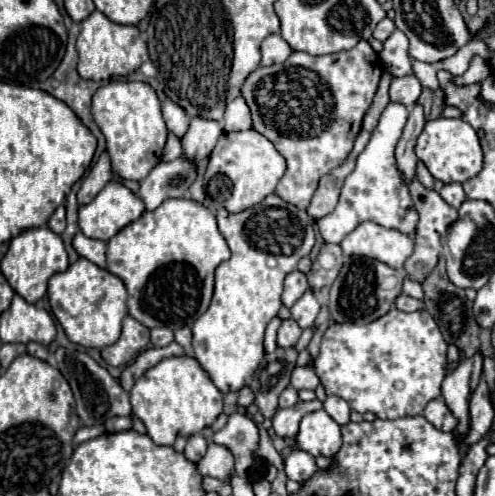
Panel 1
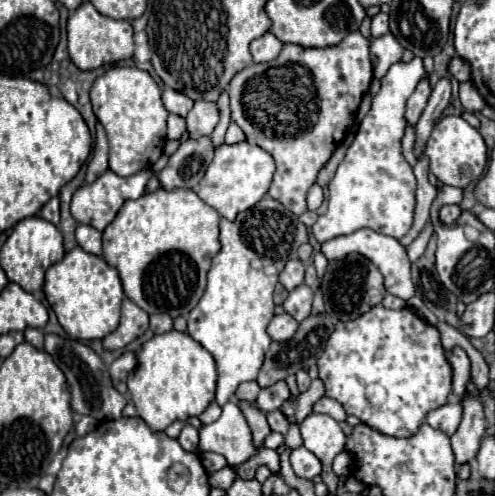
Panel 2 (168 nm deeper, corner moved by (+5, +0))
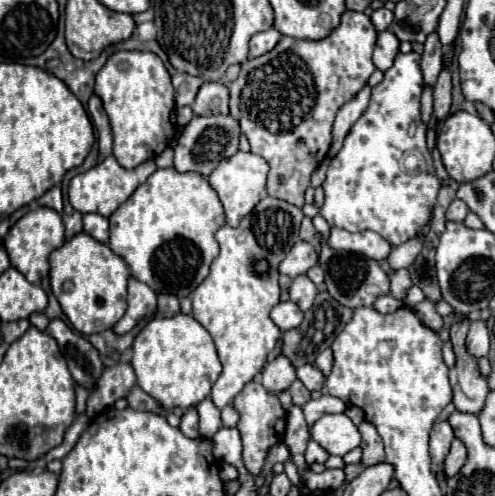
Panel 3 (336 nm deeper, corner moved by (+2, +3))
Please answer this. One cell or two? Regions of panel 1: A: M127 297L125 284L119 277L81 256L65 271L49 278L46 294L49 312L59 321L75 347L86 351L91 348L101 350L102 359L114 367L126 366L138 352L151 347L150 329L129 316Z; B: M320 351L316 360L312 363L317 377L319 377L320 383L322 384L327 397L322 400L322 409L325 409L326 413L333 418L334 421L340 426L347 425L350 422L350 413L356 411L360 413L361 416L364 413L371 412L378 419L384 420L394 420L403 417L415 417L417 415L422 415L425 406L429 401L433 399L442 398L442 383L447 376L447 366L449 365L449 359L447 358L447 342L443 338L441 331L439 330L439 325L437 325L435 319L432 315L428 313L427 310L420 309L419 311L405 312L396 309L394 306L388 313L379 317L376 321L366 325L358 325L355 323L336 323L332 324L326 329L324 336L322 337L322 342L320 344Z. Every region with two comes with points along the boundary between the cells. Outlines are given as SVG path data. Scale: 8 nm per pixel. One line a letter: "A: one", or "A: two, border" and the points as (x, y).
A: two, border (128, 314), (121, 321), (121, 331), (118, 337), (111, 344), (99, 349)
B: two, border (327, 396), (340, 396), (352, 410)

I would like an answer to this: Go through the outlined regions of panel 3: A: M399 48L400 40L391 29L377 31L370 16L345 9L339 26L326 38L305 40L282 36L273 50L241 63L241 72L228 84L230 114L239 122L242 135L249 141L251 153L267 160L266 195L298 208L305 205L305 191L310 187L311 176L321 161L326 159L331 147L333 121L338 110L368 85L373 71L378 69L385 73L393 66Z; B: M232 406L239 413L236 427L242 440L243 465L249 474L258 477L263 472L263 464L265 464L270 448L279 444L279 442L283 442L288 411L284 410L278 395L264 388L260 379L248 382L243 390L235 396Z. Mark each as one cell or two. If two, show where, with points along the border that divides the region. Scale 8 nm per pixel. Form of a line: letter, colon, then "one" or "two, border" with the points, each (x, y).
A: two, border (378, 31), (371, 55), (371, 61), (376, 68)
B: one

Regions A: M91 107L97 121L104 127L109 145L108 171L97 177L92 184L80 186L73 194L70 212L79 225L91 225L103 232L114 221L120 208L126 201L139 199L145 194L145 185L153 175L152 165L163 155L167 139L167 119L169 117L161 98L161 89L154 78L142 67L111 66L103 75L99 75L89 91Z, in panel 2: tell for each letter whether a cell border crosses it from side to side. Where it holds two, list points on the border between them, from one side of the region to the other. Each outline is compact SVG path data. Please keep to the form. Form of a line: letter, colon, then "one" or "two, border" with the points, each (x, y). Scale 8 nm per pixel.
A: two, border (108, 168), (123, 176), (146, 168), (150, 169)

